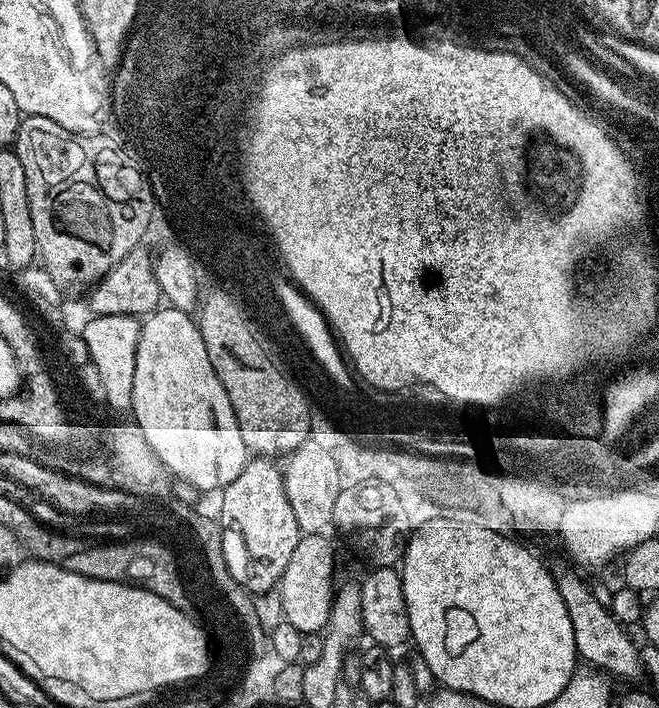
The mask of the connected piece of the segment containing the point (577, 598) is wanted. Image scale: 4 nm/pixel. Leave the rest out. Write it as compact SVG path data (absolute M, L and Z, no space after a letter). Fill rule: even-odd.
M552 564L550 571L556 585L558 586L558 594L562 594L562 602L566 605L566 614L570 614L570 626L574 630L574 646L576 647L577 657L581 661L584 660L585 665L591 666L593 669L599 670L601 673L607 674L609 677L621 676L622 679L628 680L631 676L636 676L640 672L640 656L636 653L636 644L628 637L629 629L621 624L611 611L588 589L587 584L574 572L571 572L564 564Z

